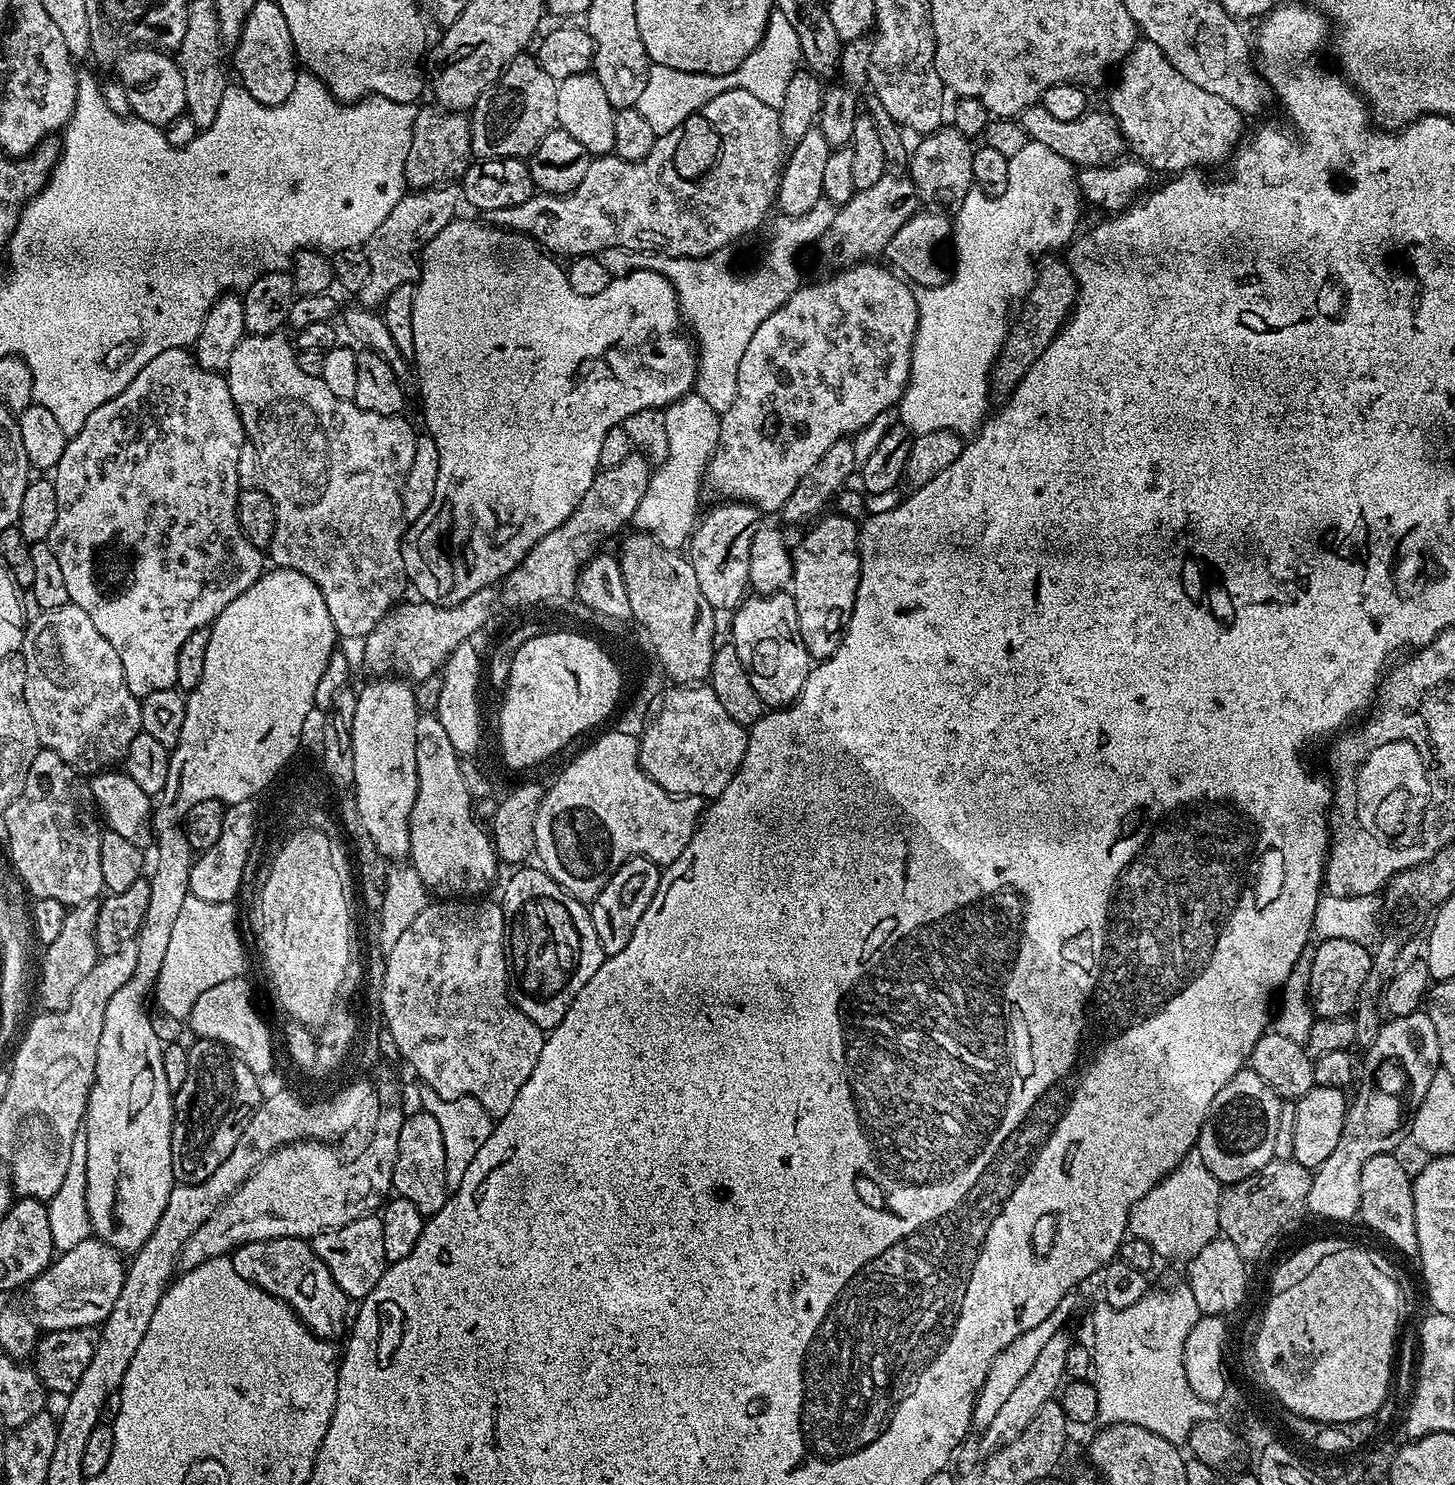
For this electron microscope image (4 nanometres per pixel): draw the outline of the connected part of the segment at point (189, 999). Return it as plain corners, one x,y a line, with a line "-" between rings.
189,893
174,923
166,958
152,996
155,1005
170,1017
185,1019
194,1002
221,982
239,979
246,962
233,903
208,903

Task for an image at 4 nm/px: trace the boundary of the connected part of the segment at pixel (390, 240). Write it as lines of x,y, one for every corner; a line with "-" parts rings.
405,194
398,206
386,214
386,222
374,230
368,239
366,251
370,258
370,278
358,294
361,305
369,309
379,309
387,296
394,294
398,286
413,283
420,275
420,261
426,245
451,220
457,219
456,204
450,197
440,194

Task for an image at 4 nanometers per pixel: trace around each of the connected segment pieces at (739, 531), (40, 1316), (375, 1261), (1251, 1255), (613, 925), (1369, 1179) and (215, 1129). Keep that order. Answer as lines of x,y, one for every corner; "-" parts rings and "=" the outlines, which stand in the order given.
720,502
717,508
706,512
693,531
690,559
706,602
721,613
731,613
744,603
750,588
750,546
754,534
762,526
762,513
755,504
739,502
=
95,1238
78,1242
78,1246
59,1253
30,1285
31,1311
36,1324
48,1332
103,1325
114,1310
114,1302
118,1302
118,1294
122,1294
125,1271
121,1253
=
376,1214
363,1216
341,1228
328,1228
311,1237
310,1243
314,1254
330,1270
334,1282
338,1282
352,1302
365,1300
389,1266
386,1249
382,1247
382,1222
=
1273,1158
1268,1164
1250,1174
1245,1180
1229,1183
1221,1191
1220,1205
1218,1206
1218,1222
1223,1239
1229,1240
1237,1247
1238,1254
1245,1262
1256,1260
1291,1224
1296,1224
1303,1218
1308,1208
1307,1195
1310,1194
1313,1173
1303,1168
1291,1158
=
633,856
608,879
603,890
591,901
594,930
598,930
598,942
602,942
605,957
618,954
618,950
626,950
626,942
630,942
634,926
638,926
642,914
646,914
646,906
650,906
658,890
661,875
661,865
645,856
=
1383,1152
1370,1158
1362,1166
1358,1178
1360,1191
1359,1219
1372,1232
1377,1232
1384,1240
1389,1240
1404,1256
1419,1257
1418,1230
1414,1226
1413,1177
1396,1161
1395,1155
=
197,1039
195,1043
188,1060
192,1071
188,1080
192,1087
188,1128
176,1126
172,1130
172,1174
182,1184
201,1184
230,1158
230,1150
242,1138
242,1130
246,1130
262,1099
261,1077
254,1075
231,1048
214,1040

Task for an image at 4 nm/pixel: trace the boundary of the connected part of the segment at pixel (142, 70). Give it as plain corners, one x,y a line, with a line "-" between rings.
137,48
115,61
116,76
124,87
124,96
132,107
130,112
135,119
165,126
185,115
186,85
182,82
182,70
179,63
168,56
171,55
164,50

